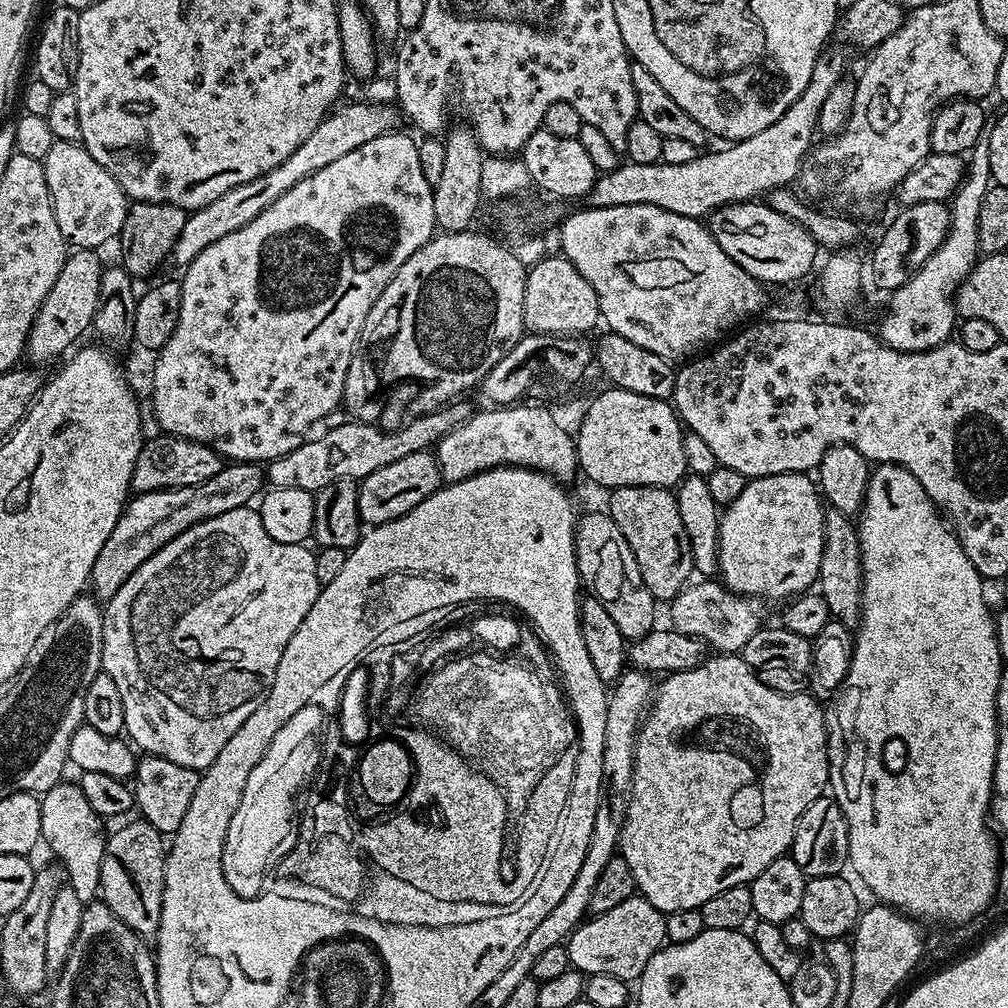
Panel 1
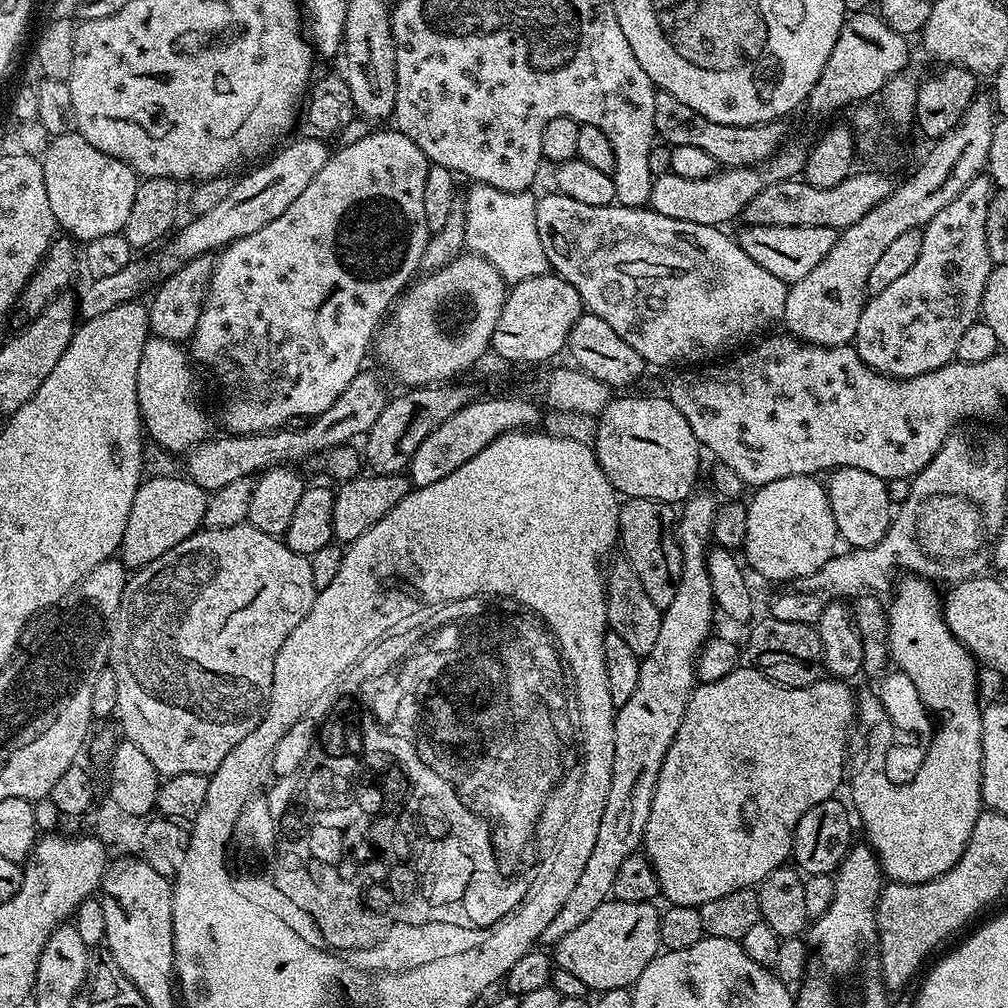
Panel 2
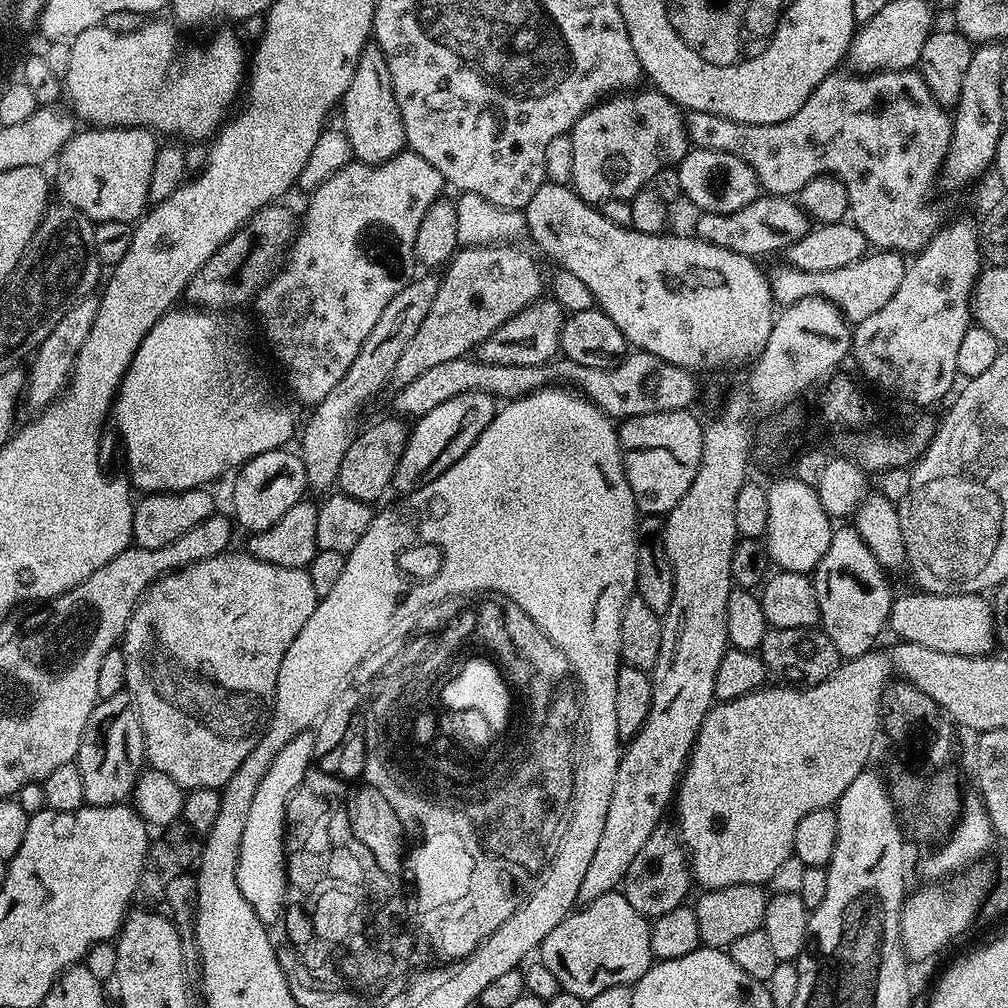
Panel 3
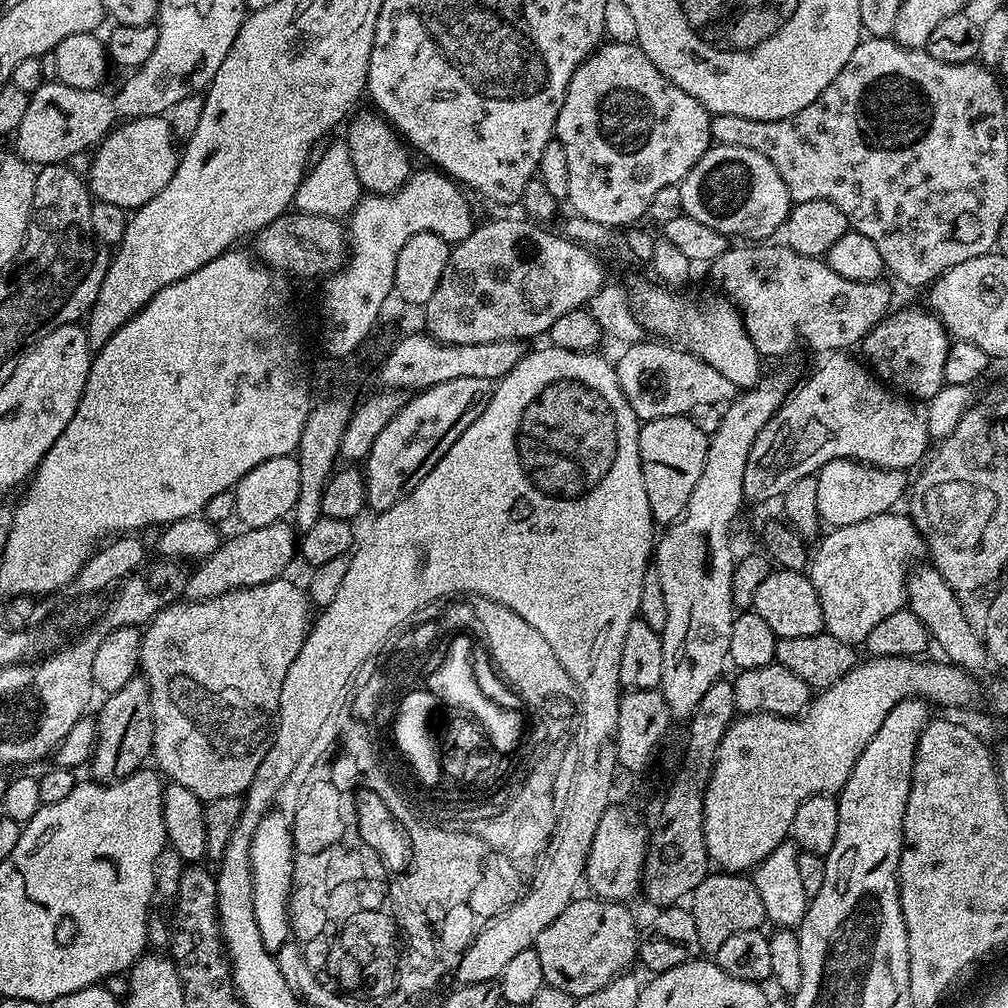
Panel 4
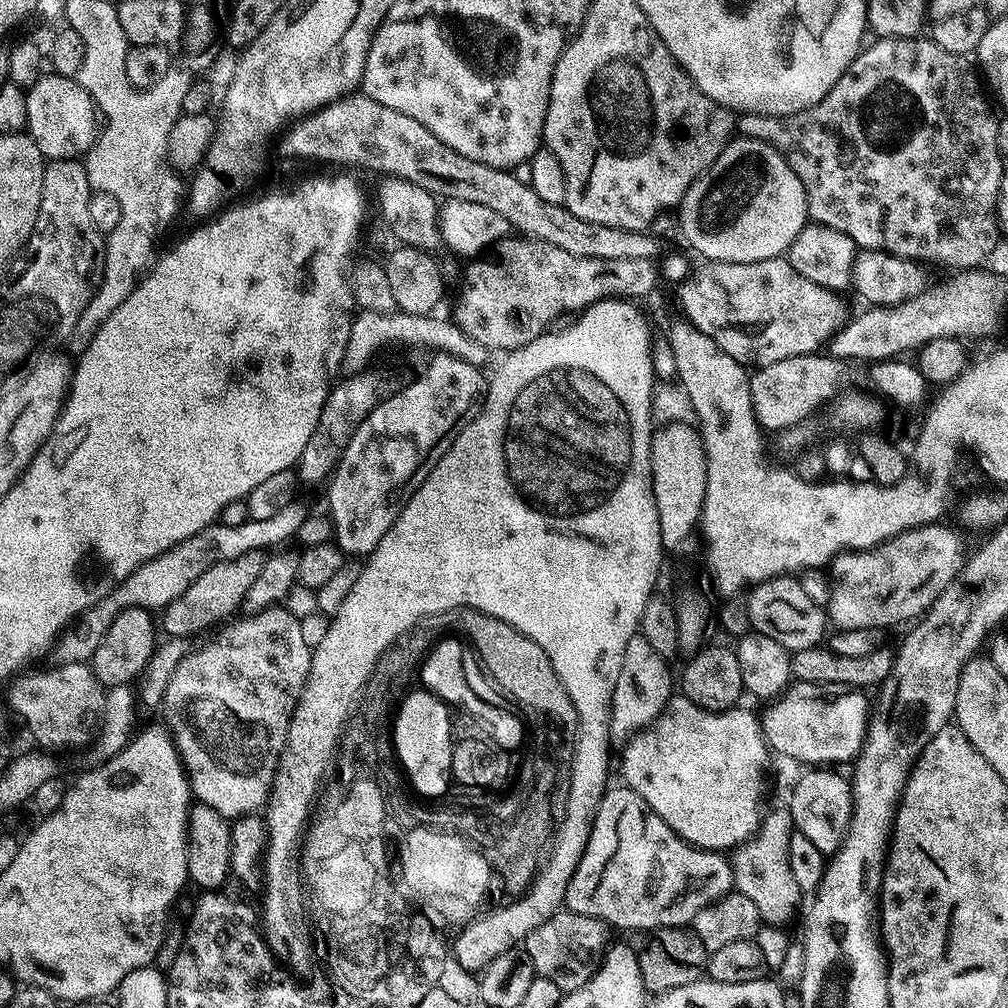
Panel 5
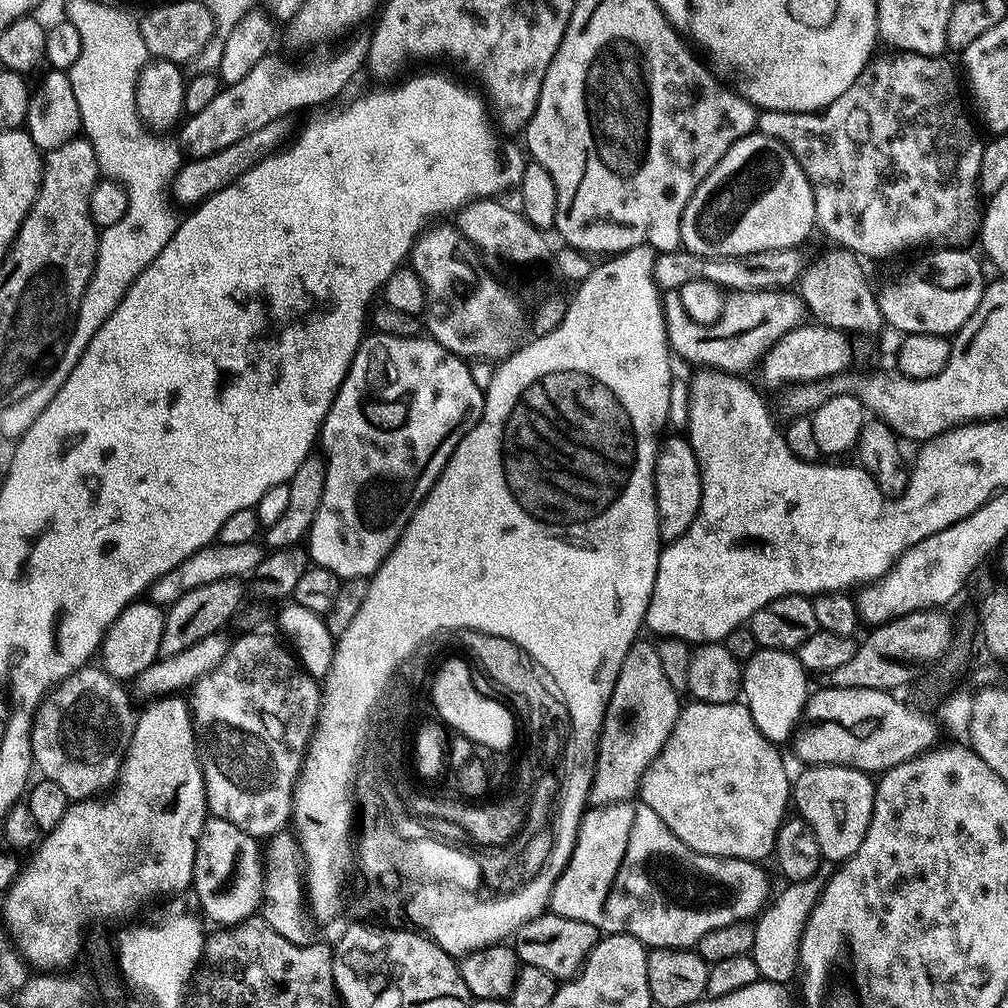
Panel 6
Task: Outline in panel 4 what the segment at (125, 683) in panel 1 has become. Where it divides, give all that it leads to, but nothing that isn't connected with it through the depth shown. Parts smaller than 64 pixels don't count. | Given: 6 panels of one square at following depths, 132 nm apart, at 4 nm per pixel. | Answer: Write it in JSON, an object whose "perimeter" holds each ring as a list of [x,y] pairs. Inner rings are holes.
{"perimeter":[[[281,578],[258,586],[239,588],[207,600],[177,602],[168,608],[163,608],[143,629],[140,672],[149,686],[150,706],[152,707],[153,744],[151,755],[154,760],[156,758],[157,766],[155,765],[155,767],[171,783],[186,786],[186,790],[198,794],[200,800],[207,802],[216,798],[243,796],[250,786],[250,782],[254,782],[254,774],[258,770],[258,765],[261,764],[262,758],[266,758],[266,750],[270,750],[272,745],[274,721],[280,711],[280,695],[282,694],[282,682],[286,682],[286,670],[290,670],[290,662],[294,662],[294,658],[298,658],[298,650],[302,650],[302,642],[308,635],[310,627],[308,608],[310,609],[310,601],[305,589],[301,585],[299,588],[298,585],[291,584],[288,578]]]}

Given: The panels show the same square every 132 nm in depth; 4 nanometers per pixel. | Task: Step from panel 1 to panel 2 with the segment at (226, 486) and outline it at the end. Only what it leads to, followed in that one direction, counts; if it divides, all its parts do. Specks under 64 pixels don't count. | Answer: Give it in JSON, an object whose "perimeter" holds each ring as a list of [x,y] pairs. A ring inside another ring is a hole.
{"perimeter":[[[152,476],[149,480],[147,477],[134,494],[134,506],[130,506],[126,534],[122,534],[118,553],[118,559],[124,563],[125,568],[145,568],[154,562],[154,558],[162,558],[166,550],[174,550],[178,542],[200,531],[210,499],[209,493],[194,481],[180,476]]]}

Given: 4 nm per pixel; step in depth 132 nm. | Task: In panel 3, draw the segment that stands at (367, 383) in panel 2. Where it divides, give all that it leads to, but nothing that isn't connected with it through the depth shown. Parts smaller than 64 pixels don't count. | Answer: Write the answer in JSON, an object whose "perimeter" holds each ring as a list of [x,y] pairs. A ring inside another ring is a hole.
{"perimeter":[[[516,242],[461,247],[448,261],[440,276],[438,294],[422,318],[414,338],[406,342],[406,350],[398,358],[390,381],[393,389],[406,387],[426,370],[451,359],[467,357],[490,334],[498,330],[518,310],[541,299],[546,288],[546,276],[540,273],[540,264]]]}

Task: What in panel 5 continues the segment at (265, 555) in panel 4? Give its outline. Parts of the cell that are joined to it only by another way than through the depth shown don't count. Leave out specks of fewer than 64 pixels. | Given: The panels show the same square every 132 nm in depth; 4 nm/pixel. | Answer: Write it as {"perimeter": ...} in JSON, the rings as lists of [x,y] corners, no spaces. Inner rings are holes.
{"perimeter":[[[259,550],[210,566],[210,570],[206,570],[206,574],[202,574],[202,578],[198,578],[198,582],[194,582],[194,586],[186,590],[186,594],[174,598],[174,602],[170,602],[168,607],[163,609],[165,626],[176,628],[172,630],[197,628],[198,631],[204,632],[207,628],[215,629],[223,625],[225,621],[241,611],[247,592],[254,584],[254,580],[262,573],[265,561],[265,553]]]}

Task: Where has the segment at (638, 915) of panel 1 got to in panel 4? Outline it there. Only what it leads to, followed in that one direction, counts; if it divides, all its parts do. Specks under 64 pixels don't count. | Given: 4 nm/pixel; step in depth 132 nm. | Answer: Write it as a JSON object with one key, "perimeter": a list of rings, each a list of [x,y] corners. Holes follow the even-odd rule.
{"perimeter":[[[591,898],[592,900],[573,899],[571,904],[538,934],[535,942],[536,953],[542,962],[542,974],[544,975],[545,985],[549,988],[566,990],[566,994],[575,996],[589,996],[598,990],[605,988],[614,977],[627,973],[628,968],[638,956],[638,924],[632,917],[632,912],[628,909],[629,905],[615,900],[602,900]]]}

